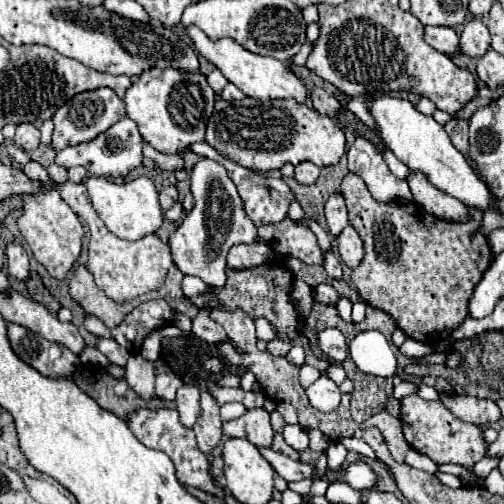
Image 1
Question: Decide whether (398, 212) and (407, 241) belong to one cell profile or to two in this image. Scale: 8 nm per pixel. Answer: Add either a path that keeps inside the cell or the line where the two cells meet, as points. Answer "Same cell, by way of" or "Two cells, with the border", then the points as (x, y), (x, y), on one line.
Same cell, by way of (408, 237)

